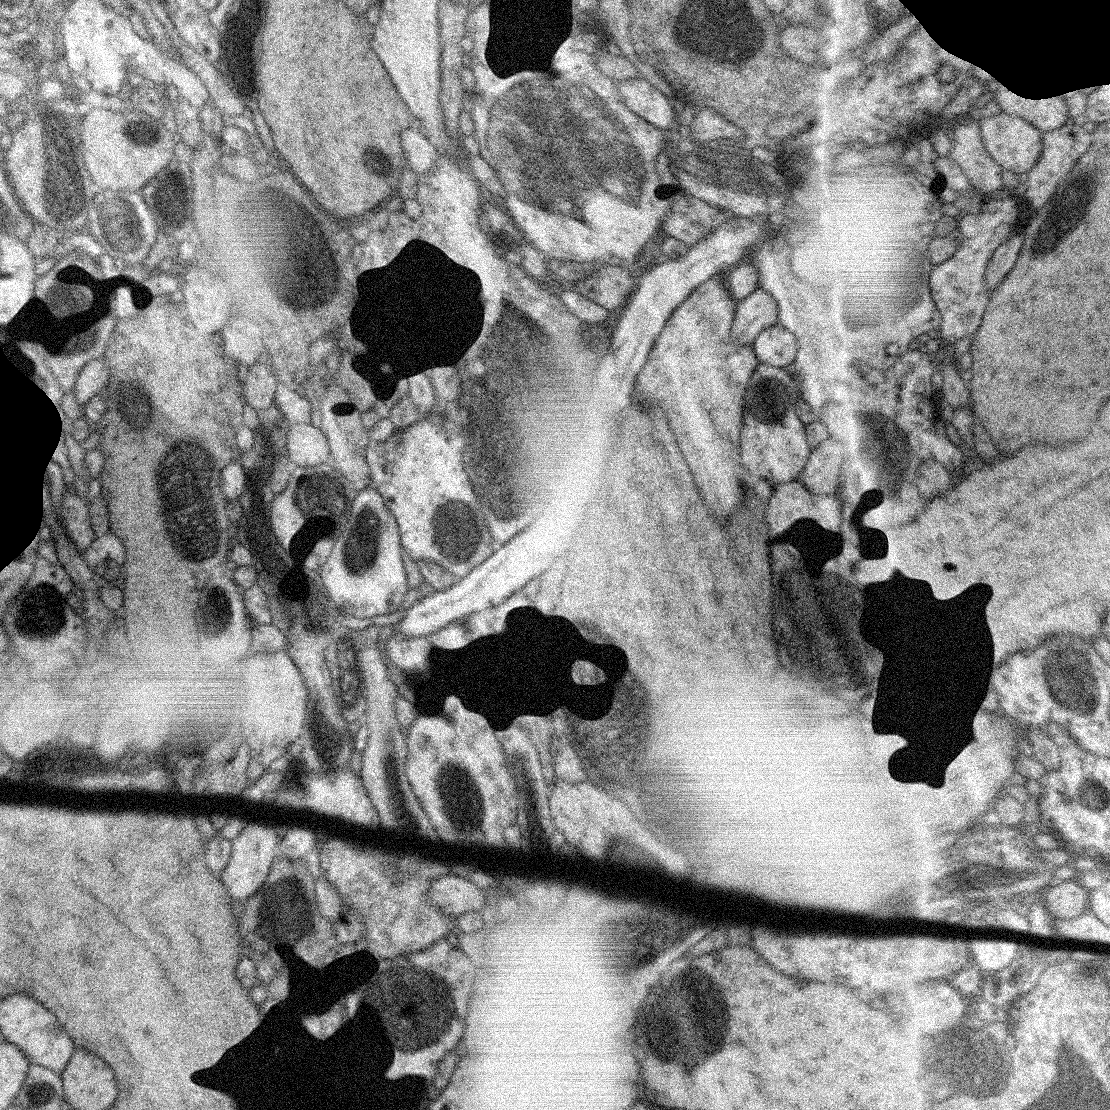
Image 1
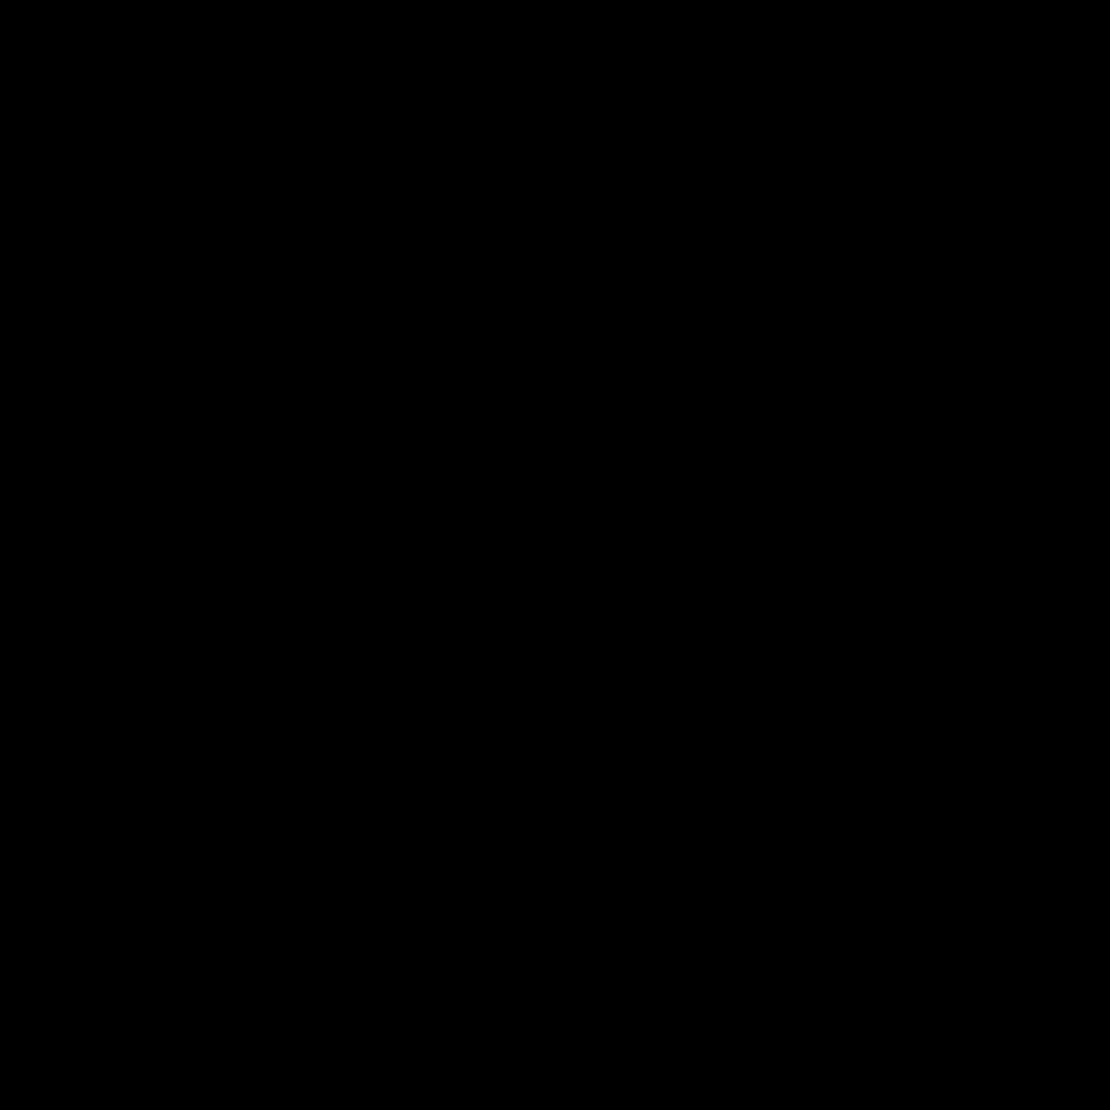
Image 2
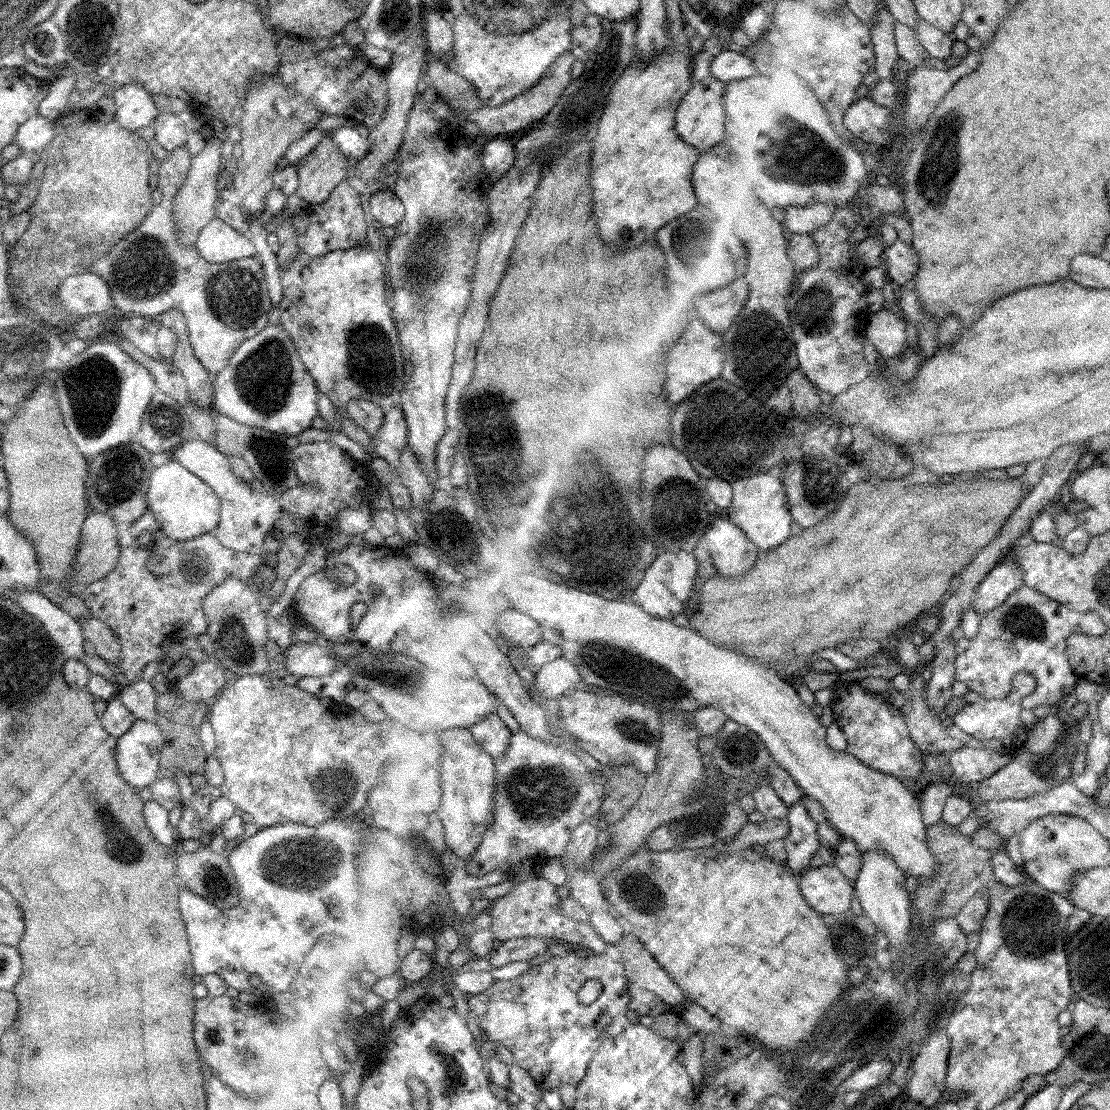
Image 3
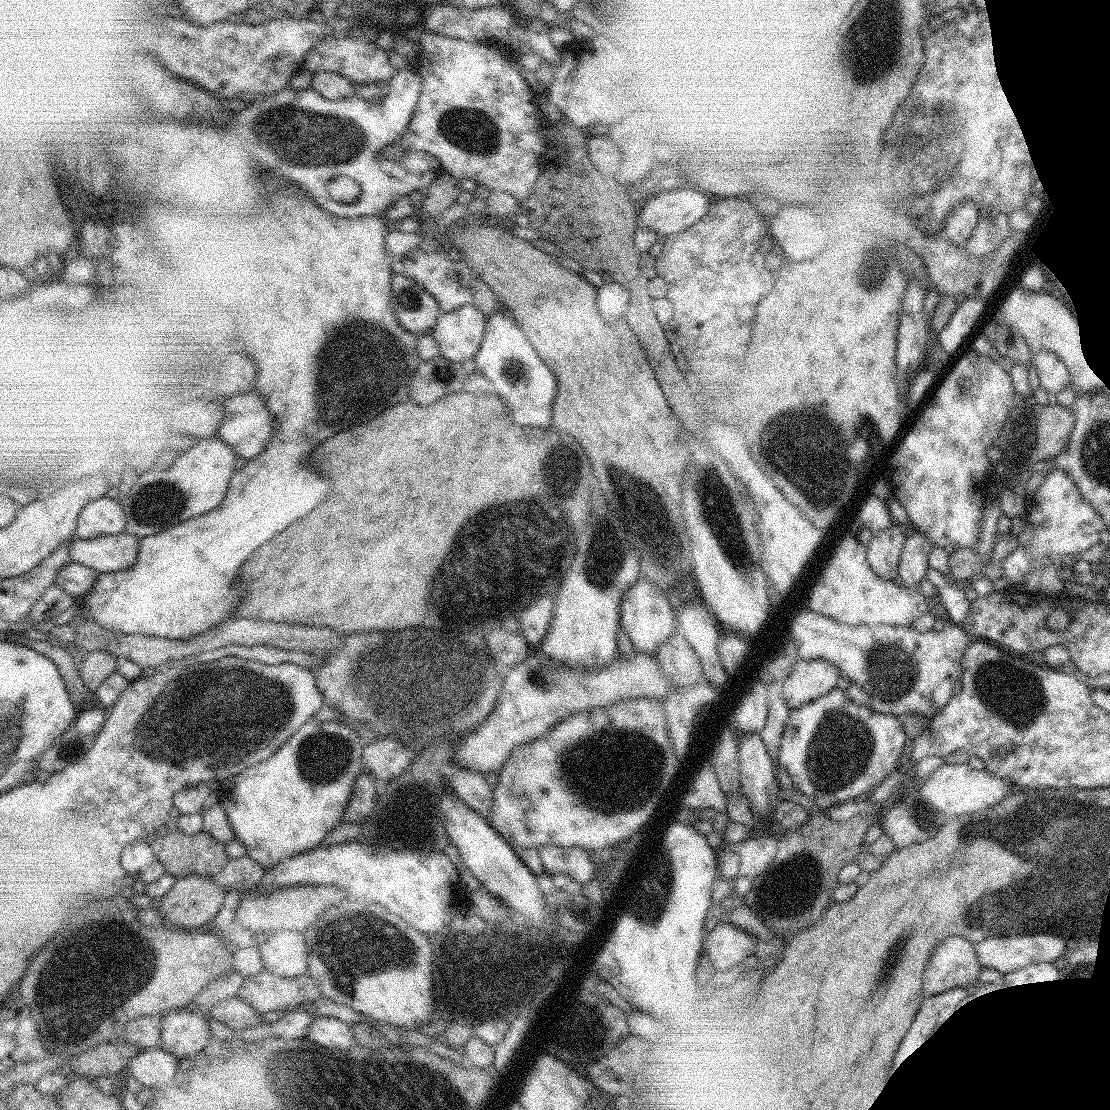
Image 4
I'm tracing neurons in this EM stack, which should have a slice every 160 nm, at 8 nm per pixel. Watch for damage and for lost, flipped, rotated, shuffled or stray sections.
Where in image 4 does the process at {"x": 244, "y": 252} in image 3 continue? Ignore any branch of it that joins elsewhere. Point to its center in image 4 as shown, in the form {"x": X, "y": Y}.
{"x": 285, "y": 955}

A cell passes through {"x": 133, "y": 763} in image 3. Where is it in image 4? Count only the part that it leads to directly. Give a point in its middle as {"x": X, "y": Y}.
{"x": 727, "y": 946}

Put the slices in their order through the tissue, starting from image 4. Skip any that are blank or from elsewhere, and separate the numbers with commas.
4, 1, 3

